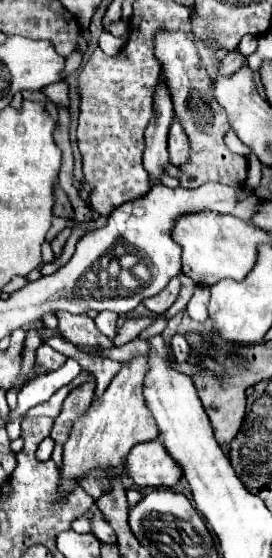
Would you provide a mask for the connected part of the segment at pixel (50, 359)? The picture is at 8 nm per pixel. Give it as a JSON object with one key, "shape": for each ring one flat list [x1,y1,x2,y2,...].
{"shape":[[42,344,36,352,36,360,40,364,44,364,48,370,54,370,54,368,58,368,58,360,66,360,66,358,60,352,52,350,48,344]]}

